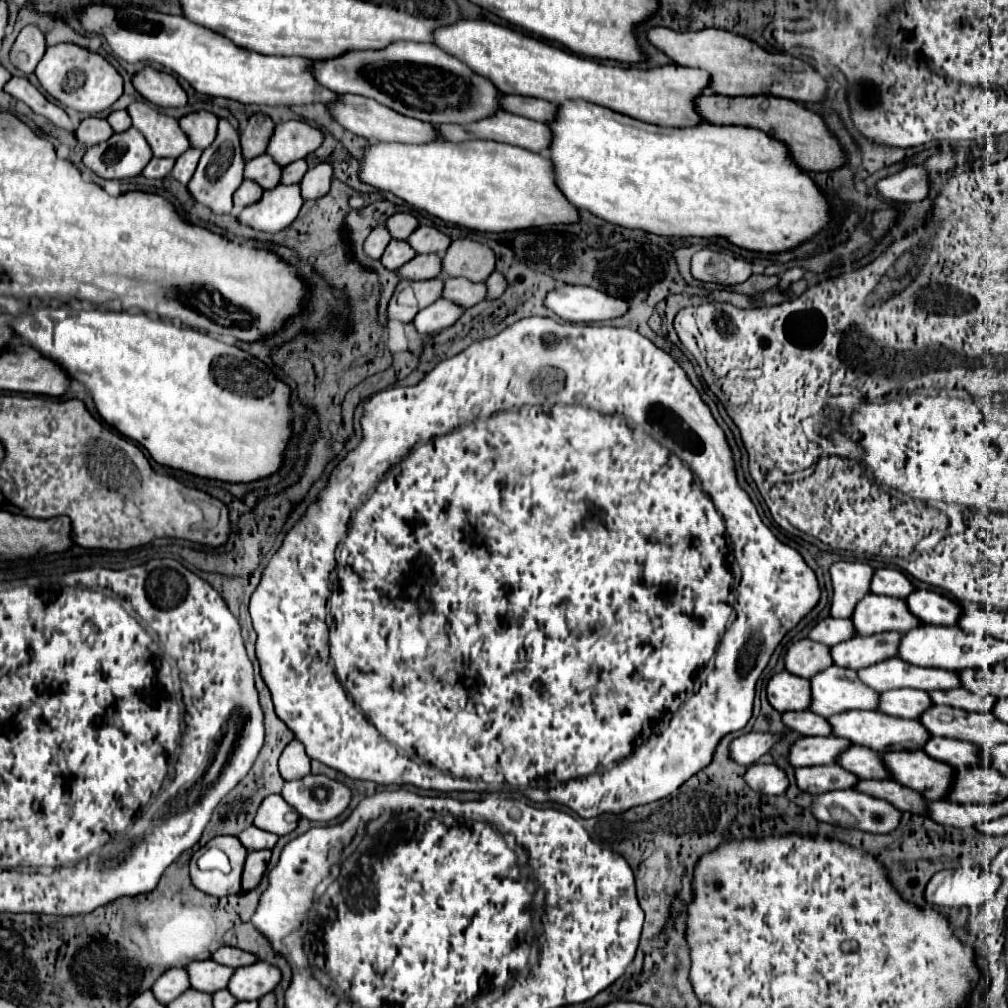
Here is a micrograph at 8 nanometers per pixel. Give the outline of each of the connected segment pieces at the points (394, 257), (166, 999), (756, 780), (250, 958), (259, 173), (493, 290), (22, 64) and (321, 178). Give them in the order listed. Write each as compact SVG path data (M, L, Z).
M391 240L389 246L385 248L385 254L381 258L383 266L389 270L399 270L403 264L407 264L409 260L413 260L417 256L417 252L403 240Z
M171 968L171 970L167 970L155 982L155 986L151 990L153 990L153 994L157 996L159 1002L169 1004L171 1000L175 1000L177 996L181 996L189 988L191 988L191 982L189 982L187 970L185 968Z
M753 764L749 766L745 780L749 786L761 794L785 794L789 778L785 770L775 764Z
M223 946L221 950L217 950L213 954L213 960L223 966L231 966L231 968L241 968L241 966L249 966L249 964L259 962L259 958L255 954L249 954L245 950L231 948L231 946Z
M261 154L261 156L247 162L245 178L253 178L261 188L271 190L273 186L279 184L281 170L283 168L269 154Z
M493 272L485 284L489 286L489 300L499 298L507 288L507 280L505 280L505 276L501 272Z
M25 26L11 48L11 64L25 74L31 74L47 50L45 34L39 26Z
M323 162L311 168L299 184L303 198L315 200L319 196L325 196L331 188L331 178L333 178L333 166L329 162Z

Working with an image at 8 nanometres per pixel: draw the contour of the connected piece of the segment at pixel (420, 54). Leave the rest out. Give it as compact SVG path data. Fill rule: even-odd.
M395 42L383 50L349 52L333 60L315 62L313 74L321 86L337 94L369 96L399 114L429 124L469 124L501 112L501 92L495 84L477 72L473 74L465 62L435 44Z

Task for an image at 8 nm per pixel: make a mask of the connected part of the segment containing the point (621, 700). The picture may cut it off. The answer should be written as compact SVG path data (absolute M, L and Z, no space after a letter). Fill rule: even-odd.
M539 316L523 318L523 320L515 322L513 326L509 326L507 330L503 330L501 334L497 334L493 338L487 338L487 340L481 340L481 342L475 342L469 348L465 348L463 352L459 352L457 356L453 356L449 360L443 360L417 386L411 386L411 388L395 386L395 388L387 388L387 390L381 390L375 396L371 396L365 402L365 416L361 420L361 426L363 426L363 442L353 452L349 452L349 456L331 472L329 486L321 492L319 500L313 506L309 506L309 510L303 516L303 520L285 536L283 546L279 548L279 552L271 558L269 566L265 568L265 572L261 576L261 582L259 582L257 590L253 592L251 604L249 604L249 612L251 612L251 618L253 618L253 628L257 632L257 660L259 660L259 666L261 666L261 676L263 676L263 680L265 680L269 692L271 692L275 714L287 724L287 728L295 734L295 738L305 746L309 758L319 760L325 766L347 774L349 778L371 780L371 782L383 784L383 786L387 786L387 784L397 784L397 786L411 784L411 786L417 786L417 788L439 790L439 792L495 792L495 790L501 790L503 784L523 786L523 788L539 788L539 790L545 790L545 800L539 800L539 802L547 802L549 800L549 802L555 802L555 804L569 806L581 818L595 818L595 816L605 814L605 812L625 812L625 810L629 810L633 806L641 806L641 804L649 804L653 800L661 800L661 798L669 796L671 792L675 792L693 774L697 774L699 770L703 770L705 766L711 764L713 754L715 754L715 750L717 750L717 746L719 746L719 742L721 742L721 738L725 734L745 728L745 724L749 722L749 718L753 714L755 682L759 680L761 672L769 664L769 658L771 658L773 650L779 646L783 636L787 632L791 632L801 622L801 618L807 616L817 606L817 602L821 598L821 590L819 590L819 582L817 582L815 572L805 564L803 556L797 550L793 550L787 544L781 544L775 538L775 534L761 522L761 518L757 514L757 508L751 502L749 494L739 486L737 474L735 474L735 462L733 462L731 446L729 446L721 426L715 422L709 406L701 400L697 388L691 384L691 380L683 372L683 368L667 352L657 348L649 338L645 338L639 332L633 332L629 328L589 326L589 324L555 326L553 318L539 318ZM679 458L697 474L697 478L699 478L703 488L695 482L693 472L689 468L685 468ZM731 552L735 555L737 564L741 566L741 582L739 582L736 589L736 603L735 588L733 588L735 576L733 576L733 570L731 570L731 560L727 560L727 558L731 558ZM733 604L735 604L734 610L737 618L733 620L733 624L725 632L727 620L729 620L729 616L733 612ZM713 654L715 654L713 672L707 676L707 682L699 688L699 692L687 698L687 694L695 686L695 680L697 680L701 668L705 668L705 664L711 660Z

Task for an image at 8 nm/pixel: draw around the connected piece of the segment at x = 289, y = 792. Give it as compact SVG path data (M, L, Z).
M309 774L301 780L285 782L281 796L307 820L329 822L345 812L351 802L351 790L323 774Z

